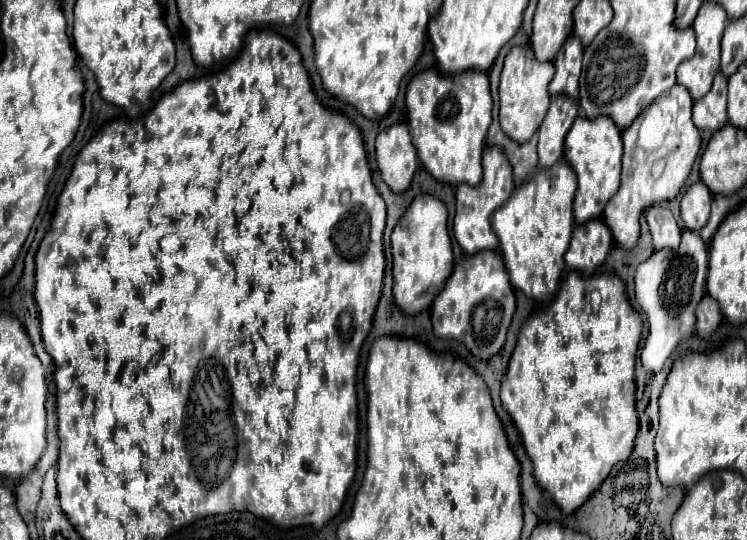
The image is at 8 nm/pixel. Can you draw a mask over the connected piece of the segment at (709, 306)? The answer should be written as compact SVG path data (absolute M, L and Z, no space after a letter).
M704 295L702 301L698 303L698 307L696 307L696 319L698 319L696 321L696 333L700 337L710 337L716 331L718 323L722 321L720 307L718 307L718 303L710 295Z

